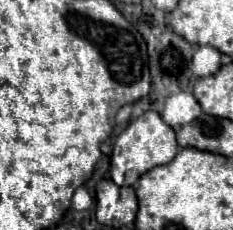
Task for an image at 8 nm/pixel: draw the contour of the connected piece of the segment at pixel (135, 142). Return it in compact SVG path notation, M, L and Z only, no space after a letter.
M153 110L141 114L137 120L133 120L115 140L113 146L113 154L111 154L111 180L117 186L135 186L137 180L149 172L155 166L161 164L169 164L175 154L177 154L179 146L175 140L175 132L171 126L167 126L161 116Z

